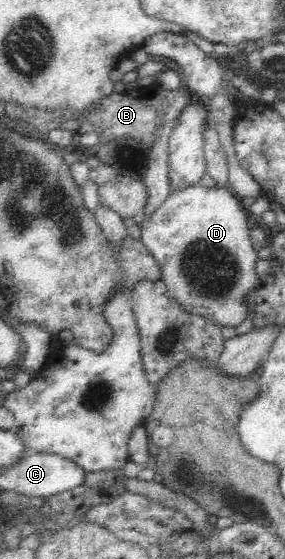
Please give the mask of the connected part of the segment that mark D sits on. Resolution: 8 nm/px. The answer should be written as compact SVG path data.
M194 183L186 188L170 191L168 198L164 200L161 206L155 209L155 212L147 217L141 223L141 241L148 248L148 251L154 256L156 263L160 266L161 277L168 288L168 291L175 297L175 300L188 312L197 313L206 319L211 319L219 326L230 325L230 327L236 327L239 323L242 323L246 319L246 301L244 297L250 296L252 291L259 285L258 275L254 270L254 262L258 259L258 256L252 245L250 244L250 232L248 230L248 217L249 213L242 207L241 199L236 197L232 191L226 188L218 187L200 187L200 185Z

